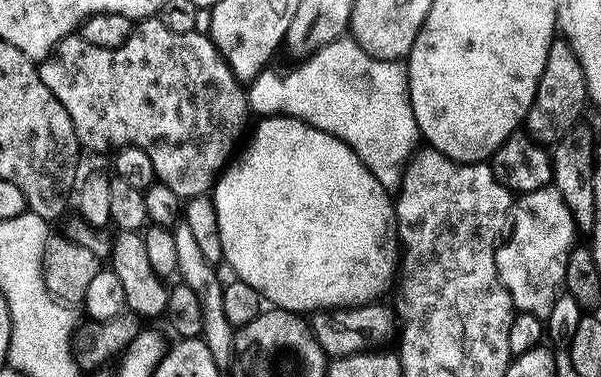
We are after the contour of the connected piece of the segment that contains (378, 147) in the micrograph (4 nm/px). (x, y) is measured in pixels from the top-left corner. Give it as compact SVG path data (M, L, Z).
M342 38L323 46L302 64L305 65L298 72L291 72L287 76L279 76L272 70L259 73L247 88L250 113L261 118L294 116L310 128L318 128L342 140L390 194L396 193L401 187L406 165L419 148L417 119L409 101L408 67L396 60L380 60L367 54L351 38Z

